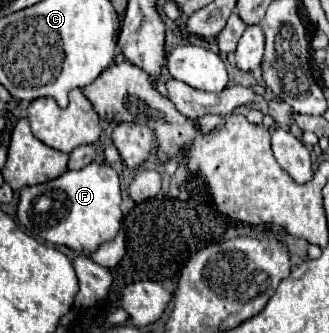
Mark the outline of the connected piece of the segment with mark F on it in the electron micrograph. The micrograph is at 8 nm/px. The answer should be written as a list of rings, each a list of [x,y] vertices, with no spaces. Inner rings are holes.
[[[91,162],[81,170],[69,170],[45,184],[27,186],[21,190],[17,218],[33,238],[89,256],[101,244],[111,242],[121,228],[119,176],[109,164]]]

